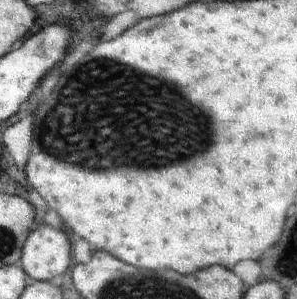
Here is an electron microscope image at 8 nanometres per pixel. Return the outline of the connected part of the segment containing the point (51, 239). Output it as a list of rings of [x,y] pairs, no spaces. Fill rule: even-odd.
[[[42,224],[27,236],[21,266],[31,280],[58,282],[71,265],[70,253],[70,234]]]

